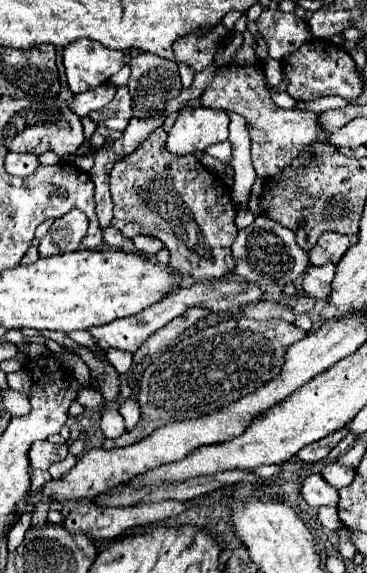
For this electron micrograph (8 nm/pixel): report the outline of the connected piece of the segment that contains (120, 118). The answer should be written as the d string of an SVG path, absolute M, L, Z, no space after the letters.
M118 87L114 99L106 107L102 107L100 111L90 113L90 117L100 127L124 131L130 117L132 117L132 99L128 93L128 87Z

